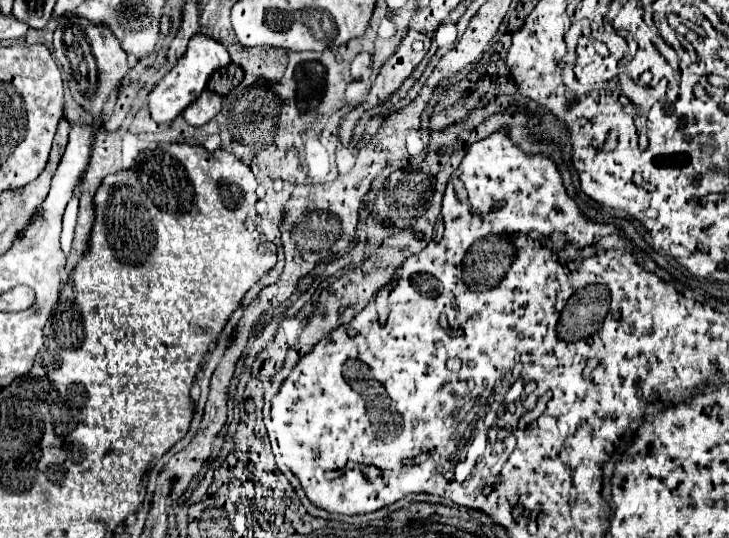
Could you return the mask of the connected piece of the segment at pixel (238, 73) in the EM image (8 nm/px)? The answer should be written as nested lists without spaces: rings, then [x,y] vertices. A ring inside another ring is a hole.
[[[230,64],[228,68],[224,70],[218,70],[216,74],[212,74],[212,78],[208,80],[208,90],[220,94],[220,96],[226,96],[232,88],[236,88],[240,82],[242,82],[242,68]]]

